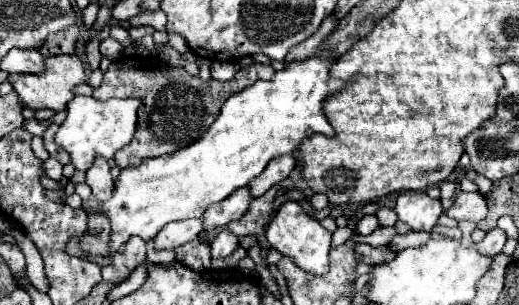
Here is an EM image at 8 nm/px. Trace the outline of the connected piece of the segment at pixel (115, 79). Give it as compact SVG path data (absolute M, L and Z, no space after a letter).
M116 62L110 64L110 68L104 72L102 86L94 90L94 98L108 100L108 98L138 98L142 106L138 108L138 130L134 134L134 140L116 152L114 160L120 168L136 166L144 158L156 158L166 156L176 150L182 150L202 138L202 134L210 128L210 124L216 120L218 110L222 104L236 92L244 90L246 86L254 84L256 80L272 78L274 68L264 64L252 64L250 68L242 68L236 72L236 76L228 82L220 80L200 80L198 76L192 76L184 68L174 66L118 66Z

